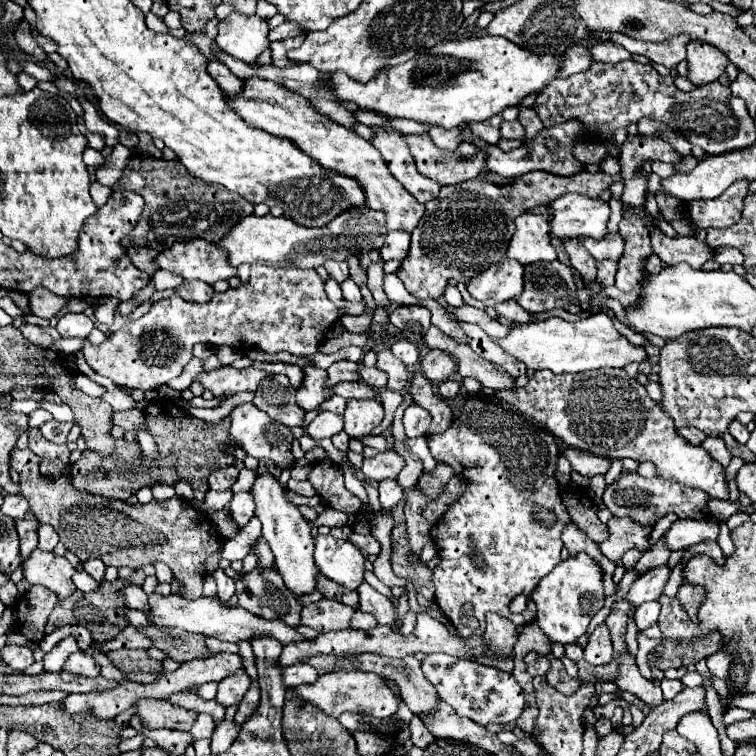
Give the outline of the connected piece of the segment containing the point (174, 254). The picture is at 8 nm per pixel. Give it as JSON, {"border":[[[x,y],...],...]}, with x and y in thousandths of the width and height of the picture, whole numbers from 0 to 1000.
{"border":[[[271,316],[234,319],[210,335],[205,348],[210,356],[239,364],[245,372],[263,369],[276,377],[290,369],[306,369],[313,364],[313,358],[303,353],[298,335]]]}

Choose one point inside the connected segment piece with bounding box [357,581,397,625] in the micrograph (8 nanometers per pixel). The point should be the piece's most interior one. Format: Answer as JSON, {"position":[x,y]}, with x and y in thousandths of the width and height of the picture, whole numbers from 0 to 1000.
{"position":[492,795]}

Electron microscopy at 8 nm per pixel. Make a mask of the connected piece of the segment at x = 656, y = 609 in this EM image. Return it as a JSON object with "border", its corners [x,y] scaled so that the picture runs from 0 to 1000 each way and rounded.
{"border":[[[856,795],[856,798],[845,800],[843,808],[840,808],[840,824],[843,824],[843,832],[851,835],[851,832],[856,832],[858,827],[869,824],[869,816],[872,816],[873,807],[874,800],[872,800],[872,795]]]}

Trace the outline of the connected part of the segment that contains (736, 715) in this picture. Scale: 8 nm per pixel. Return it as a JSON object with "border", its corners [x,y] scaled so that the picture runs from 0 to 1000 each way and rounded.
{"border":[[[964,938],[964,940],[959,940],[956,959],[962,962],[964,956],[970,956],[970,954],[980,954],[980,951],[988,951],[988,948],[996,948],[996,943],[993,943],[993,940],[983,940],[983,938]]]}

